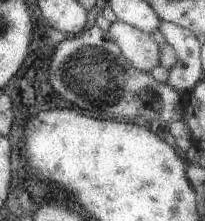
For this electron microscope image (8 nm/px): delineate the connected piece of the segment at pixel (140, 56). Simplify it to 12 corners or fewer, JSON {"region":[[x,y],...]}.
{"region":[[122,20],[110,31],[139,70],[159,64],[161,48],[151,33]]}

